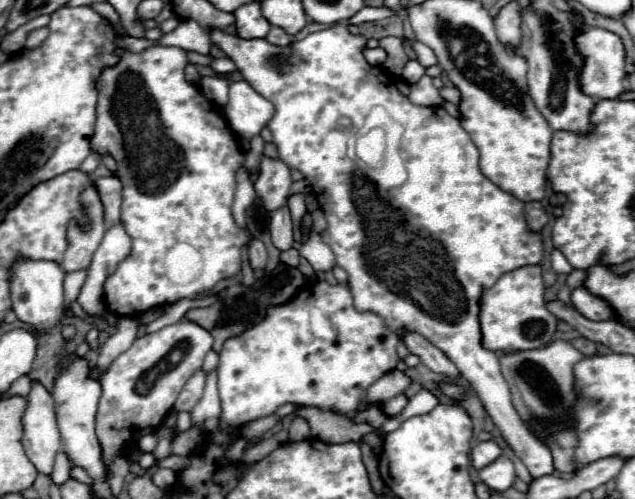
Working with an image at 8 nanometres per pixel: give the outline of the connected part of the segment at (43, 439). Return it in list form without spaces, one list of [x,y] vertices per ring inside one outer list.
[[[33,381],[33,389],[27,395],[27,411],[23,415],[23,447],[27,457],[31,459],[31,463],[35,465],[35,469],[43,475],[51,475],[53,473],[53,463],[55,463],[55,455],[63,449],[63,441],[55,423],[55,403],[53,397],[45,391],[45,387],[41,383]]]

